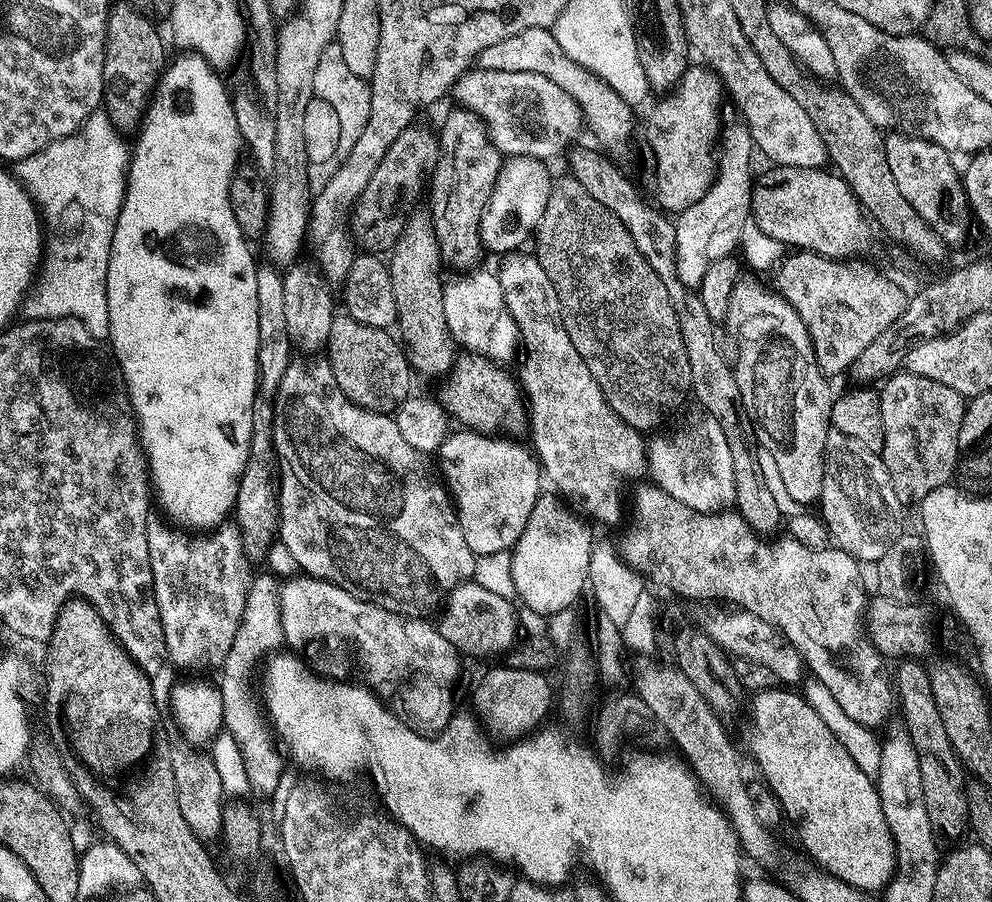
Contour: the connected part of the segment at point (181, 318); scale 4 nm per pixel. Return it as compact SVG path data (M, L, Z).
M180 54L176 61L169 63L161 72L159 79L156 82L154 91L147 101L143 117L138 125L138 133L140 137L137 138L136 144L131 145L130 159L128 162L128 184L124 188L124 201L122 202L122 210L118 214L118 226L114 226L114 242L110 246L110 262L106 270L106 306L110 310L110 326L108 327L108 334L110 337L110 351L116 358L116 363L120 365L124 381L128 387L128 393L132 399L132 409L136 411L136 418L140 425L141 443L144 446L145 452L149 456L150 479L154 485L155 491L160 494L164 500L165 508L174 516L181 525L191 526L196 530L206 530L222 524L227 516L224 516L233 511L236 506L236 495L238 494L238 482L242 470L248 461L250 454L250 438L252 437L252 411L254 410L254 398L256 397L256 359L258 358L258 286L256 285L256 269L258 267L257 261L252 261L252 252L250 241L248 237L242 234L242 230L238 226L238 218L234 218L234 210L230 206L230 182L232 181L232 173L236 171L240 160L240 148L242 152L242 141L240 139L240 131L238 130L238 118L234 118L234 106L232 105L232 97L230 95L230 88L227 83L223 84L220 81L221 73L213 68L203 56L199 54Z

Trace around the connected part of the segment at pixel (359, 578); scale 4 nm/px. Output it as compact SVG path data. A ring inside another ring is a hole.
M320 354L297 355L282 374L282 382L276 391L276 399L272 402L272 445L276 451L278 465L278 495L276 505L280 508L280 526L278 540L286 551L292 555L301 573L316 576L320 580L329 580L342 590L354 594L359 600L382 606L391 612L403 616L423 617L432 607L439 605L442 593L447 594L459 584L471 581L474 577L474 566L477 555L472 553L466 544L462 526L459 524L457 511L449 490L442 483L441 477L432 473L428 465L429 457L423 452L414 450L402 433L398 431L395 419L383 412L371 412L352 404L346 394L342 394L342 386L338 386L334 378L334 370L330 370L330 362Z

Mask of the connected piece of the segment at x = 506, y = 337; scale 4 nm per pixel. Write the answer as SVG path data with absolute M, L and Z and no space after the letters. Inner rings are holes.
M468 270L465 276L456 276L452 281L445 283L444 287L444 309L446 310L446 326L450 330L450 334L452 335L453 340L456 341L457 345L461 349L469 348L469 353L475 354L477 357L483 358L489 362L504 362L500 360L508 360L512 355L517 355L518 352L518 333L516 330L516 323L514 322L514 318L510 314L510 310L506 306L506 298L504 297L504 291L502 290L502 286L500 285L500 277L497 275L495 271L492 272L472 272L476 270Z

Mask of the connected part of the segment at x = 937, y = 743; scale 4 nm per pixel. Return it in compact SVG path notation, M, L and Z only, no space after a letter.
M904 658L897 664L900 665L896 672L894 668L894 696L898 701L898 712L904 715L904 728L908 731L905 732L906 738L918 754L918 774L922 778L922 798L926 798L926 814L930 814L933 829L952 836L966 828L964 819L968 815L968 797L964 765L954 746L950 746L942 714L938 714L929 669L924 669L920 665L923 663L916 658Z

